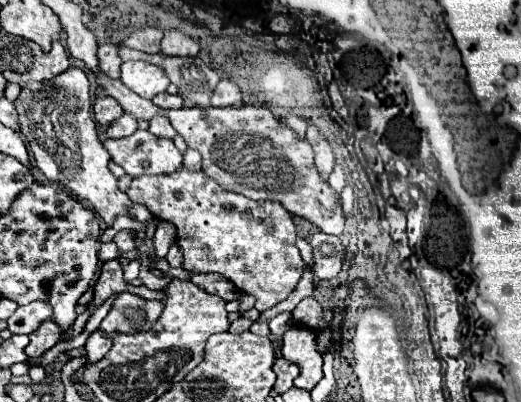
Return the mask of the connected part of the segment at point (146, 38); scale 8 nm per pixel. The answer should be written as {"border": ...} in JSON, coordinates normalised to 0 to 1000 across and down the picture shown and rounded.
{"border":[[[278,67],[278,72],[267,72],[255,87],[248,87],[240,97],[240,112],[255,117],[255,122],[267,122],[267,127],[278,127],[278,132],[301,132],[309,92],[313,92],[309,72]]]}

